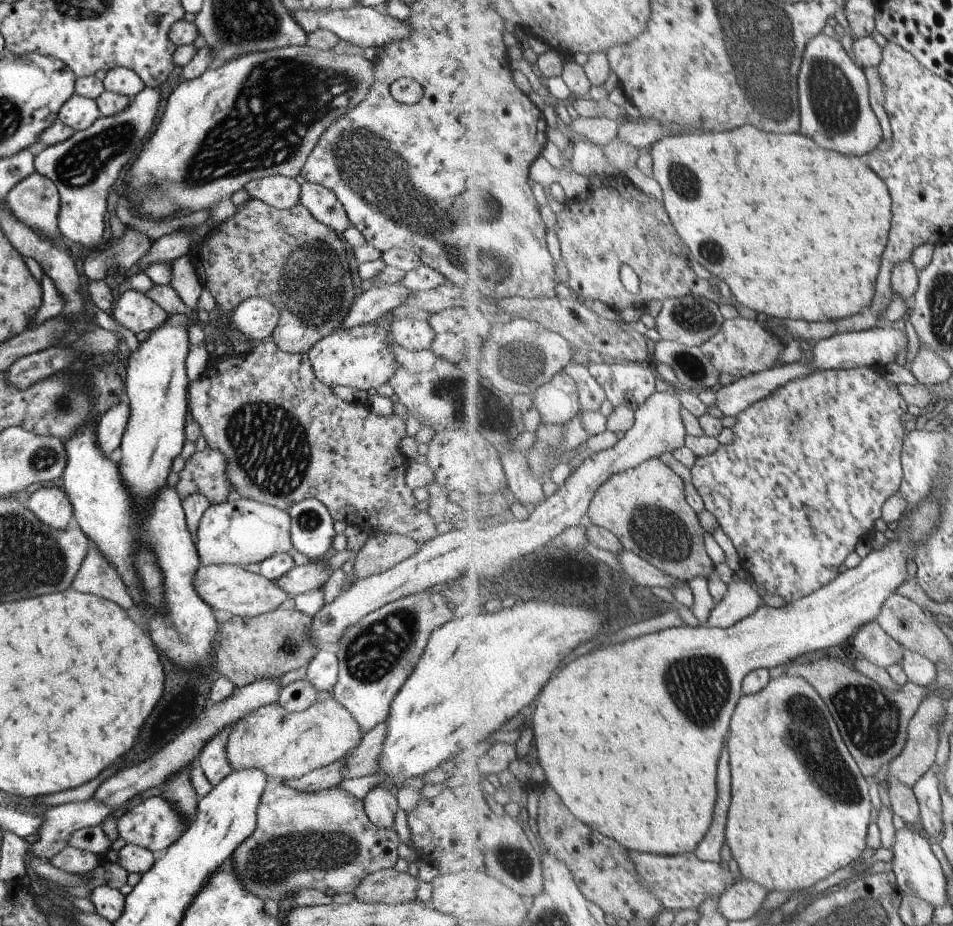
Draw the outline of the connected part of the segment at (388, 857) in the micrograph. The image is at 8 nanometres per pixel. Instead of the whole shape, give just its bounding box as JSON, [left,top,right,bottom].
[230,778,399,906]

